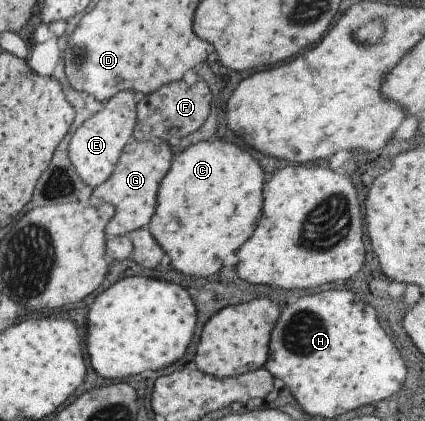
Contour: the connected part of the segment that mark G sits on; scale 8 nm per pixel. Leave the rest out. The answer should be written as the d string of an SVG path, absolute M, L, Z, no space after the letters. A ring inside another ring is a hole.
M131 138L124 145L112 174L102 184L92 189L94 198L115 208L113 217L103 228L106 238L126 235L130 231L147 226L154 212L154 198L159 182L168 172L174 153L168 144L157 138L145 141Z

